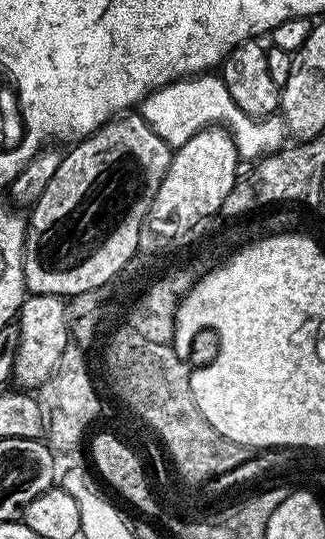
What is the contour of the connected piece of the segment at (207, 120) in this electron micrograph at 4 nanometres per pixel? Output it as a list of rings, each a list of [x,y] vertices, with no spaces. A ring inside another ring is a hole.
[[[211,72],[201,73],[194,77],[186,77],[183,81],[171,81],[169,85],[164,85],[161,89],[153,89],[138,106],[138,112],[141,117],[146,119],[146,123],[158,135],[158,139],[165,141],[173,150],[183,147],[186,142],[198,131],[205,127],[223,127],[232,135],[232,142],[236,144],[237,154],[244,159],[259,159],[269,153],[275,153],[277,149],[285,144],[286,130],[284,122],[279,116],[254,118],[246,115],[234,99],[230,99],[230,91],[226,91],[226,83],[223,76],[213,75]]]

